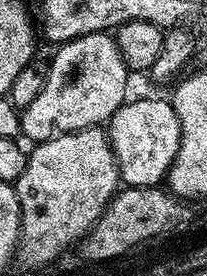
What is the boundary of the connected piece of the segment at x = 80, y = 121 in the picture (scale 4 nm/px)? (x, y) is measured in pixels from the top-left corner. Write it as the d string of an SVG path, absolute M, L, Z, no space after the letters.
M109 33L80 35L69 42L61 43L55 50L58 51L50 62L50 71L48 69L45 71L46 83L40 96L36 96L36 100L32 100L32 104L28 104L28 108L20 114L21 133L27 134L34 144L46 142L49 138L59 138L61 134L70 134L74 130L86 130L89 126L109 123L114 113L128 98L126 95L128 67L122 59L121 47Z

